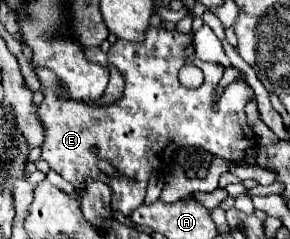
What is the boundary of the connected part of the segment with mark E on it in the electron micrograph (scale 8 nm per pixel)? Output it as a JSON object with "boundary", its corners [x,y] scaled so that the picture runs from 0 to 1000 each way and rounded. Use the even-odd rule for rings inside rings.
{"boundary":[[[517,113],[503,130],[497,180],[448,180],[407,163],[379,222],[352,222],[345,197],[297,213],[297,238],[345,272],[400,272],[428,331],[428,406],[372,448],[248,431],[248,414],[214,414],[200,397],[200,347],[186,347],[186,297],[124,289],[145,347],[152,423],[124,456],[124,490],[152,531],[145,657],[166,674],[172,707],[200,715],[255,782],[290,749],[317,741],[359,757],[386,791],[386,874],[448,900],[469,858],[497,841],[503,766],[524,724],[559,724],[572,674],[641,607],[697,615],[731,649],[828,682],[848,623],[883,615],[876,531],[855,523],[848,431],[876,423],[876,381],[848,339],[807,339],[779,356],[759,423],[759,456],[738,464],[731,414],[752,339],[766,331],[772,272],[690,255],[669,213],[662,138],[579,130],[566,113]],[[669,264],[703,297],[703,356],[683,372],[641,372],[614,339],[614,297],[628,272]],[[338,665],[372,665],[421,724],[414,749],[379,749],[338,707]]]}

